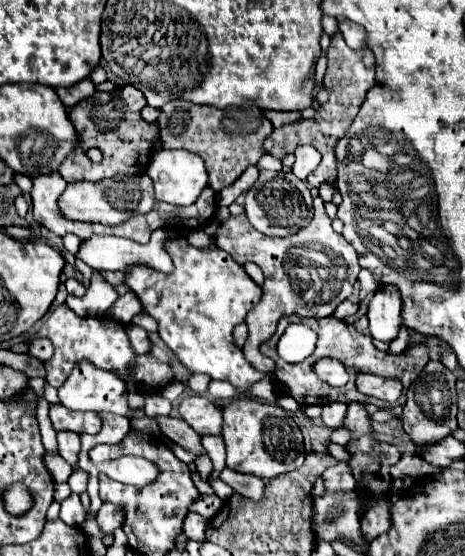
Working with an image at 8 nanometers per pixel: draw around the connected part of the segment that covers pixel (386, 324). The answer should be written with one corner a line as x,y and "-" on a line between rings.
382,286
368,304
368,328
372,338
392,342
398,338
402,316
400,316
400,294
396,286

